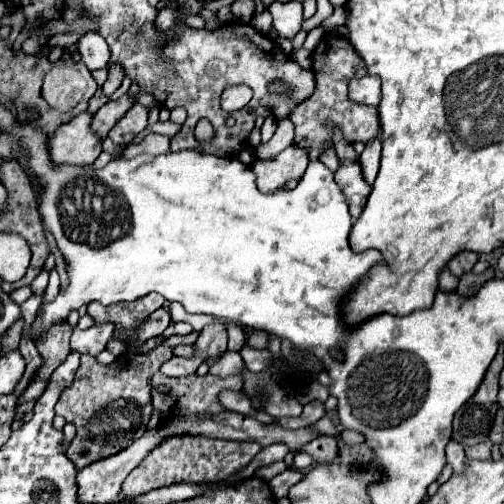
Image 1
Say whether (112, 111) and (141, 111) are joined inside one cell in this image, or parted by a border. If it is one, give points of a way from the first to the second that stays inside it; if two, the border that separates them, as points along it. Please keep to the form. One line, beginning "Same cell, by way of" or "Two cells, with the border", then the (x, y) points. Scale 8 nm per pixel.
Two cells, with the border (108, 137), (108, 133), (113, 129), (113, 126), (122, 117), (125, 117), (125, 114), (129, 112), (135, 103)

